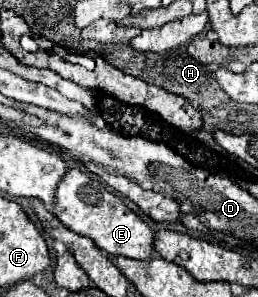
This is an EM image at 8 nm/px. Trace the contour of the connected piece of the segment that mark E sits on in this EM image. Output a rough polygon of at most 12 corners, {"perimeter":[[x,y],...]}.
{"perimeter":[[70,170],[54,216],[110,256],[148,260],[154,230],[100,180]]}

